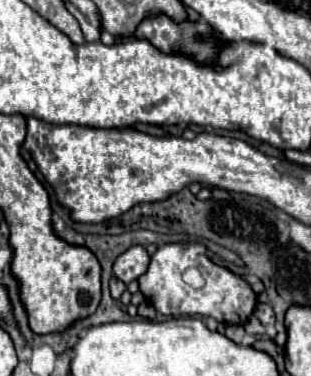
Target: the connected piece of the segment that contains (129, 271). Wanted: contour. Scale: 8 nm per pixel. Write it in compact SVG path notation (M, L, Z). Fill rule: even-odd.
M136 244L116 258L114 274L116 274L116 278L120 278L122 282L128 284L132 280L138 280L138 276L142 276L146 272L148 262L150 262L150 254L146 252L144 246Z

